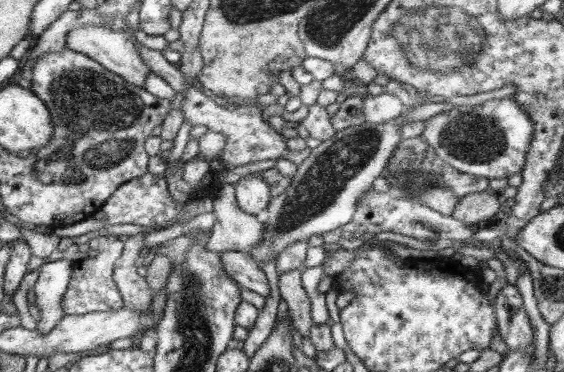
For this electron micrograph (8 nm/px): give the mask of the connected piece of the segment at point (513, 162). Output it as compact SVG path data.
M503 98L491 99L483 104L454 106L424 120L422 137L441 160L459 172L485 179L508 178L526 166L526 153L530 150L535 123L523 103Z

